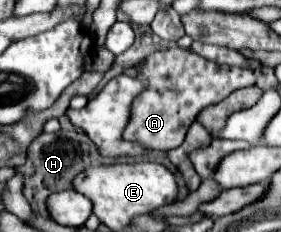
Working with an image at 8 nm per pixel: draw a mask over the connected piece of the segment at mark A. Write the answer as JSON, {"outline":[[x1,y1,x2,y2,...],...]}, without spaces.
{"outline":[[170,48,148,56,138,78,146,82,148,88,132,104,132,116,128,128,124,130,124,140,140,142,154,150,178,148,202,108,218,104,230,92,256,82,254,72,248,68,220,66,182,48]]}

